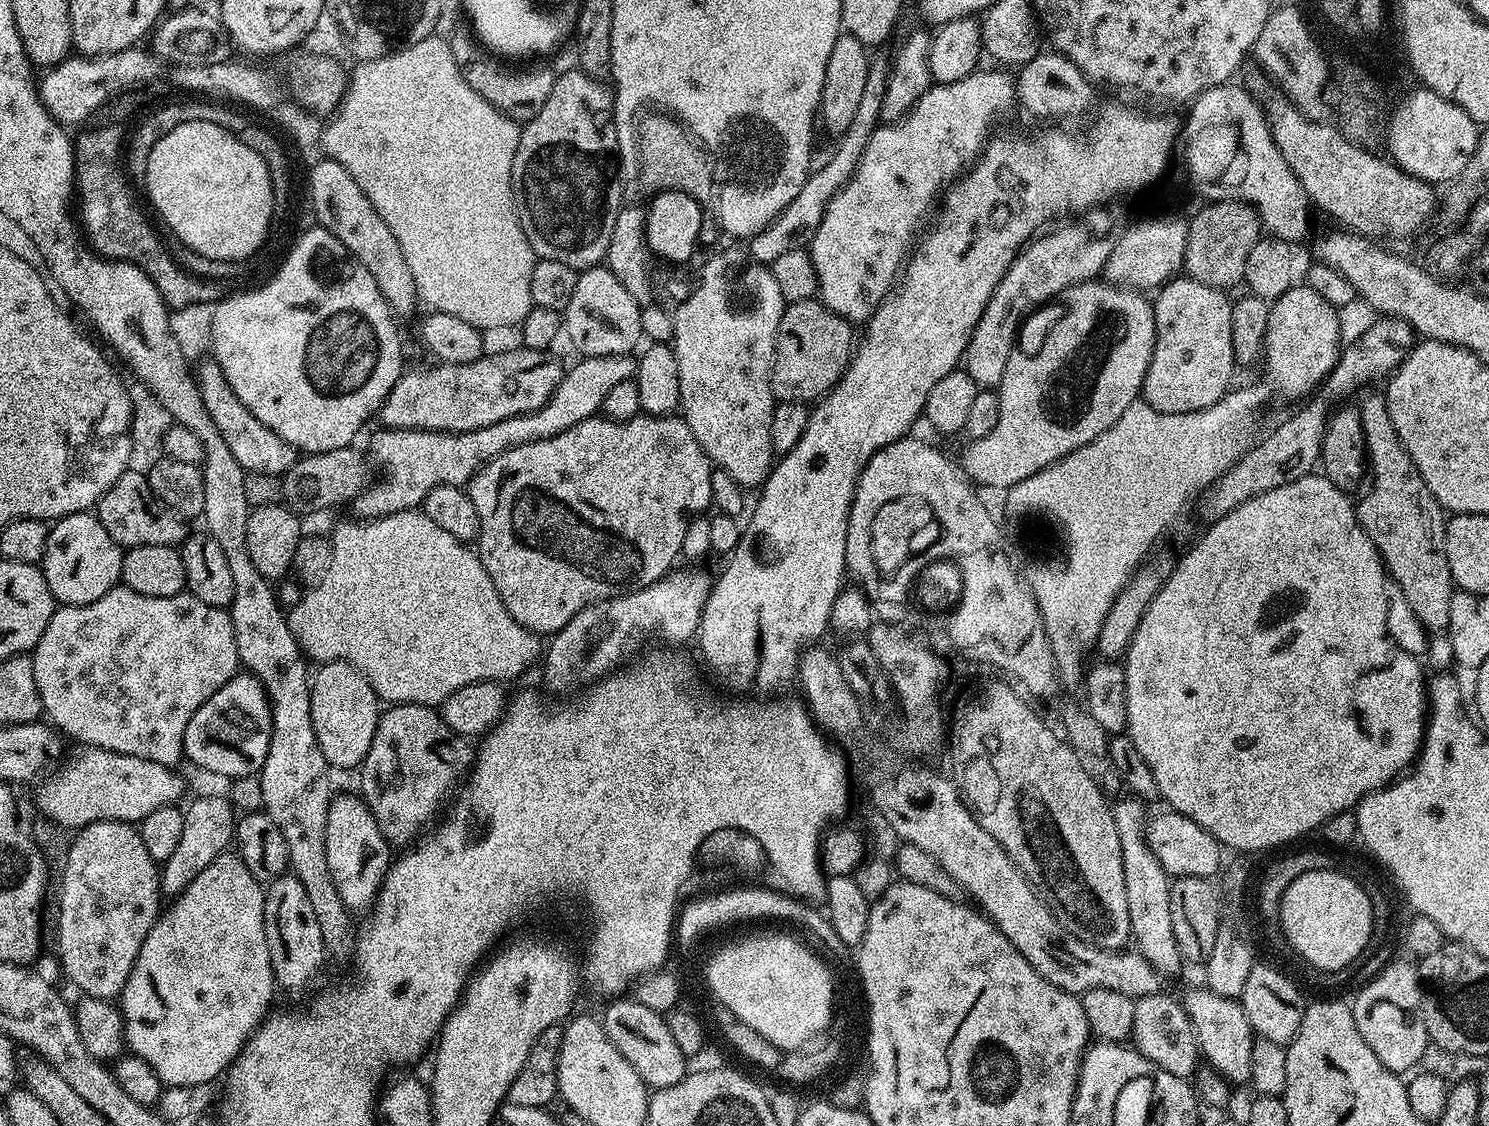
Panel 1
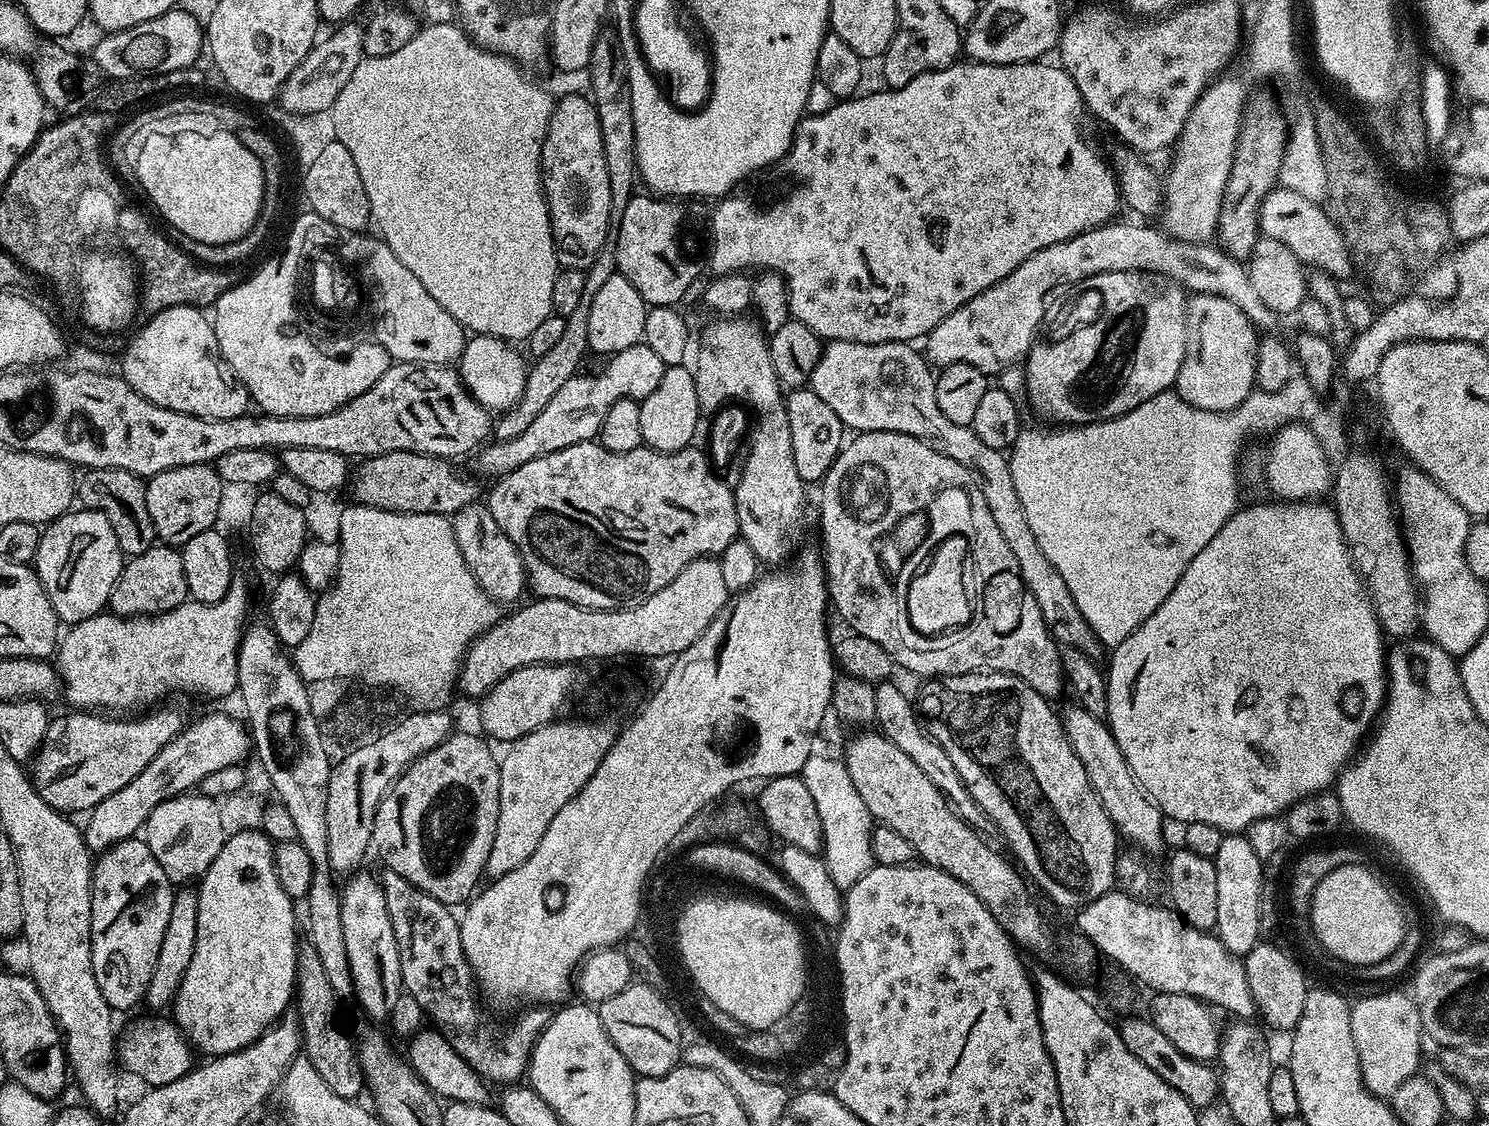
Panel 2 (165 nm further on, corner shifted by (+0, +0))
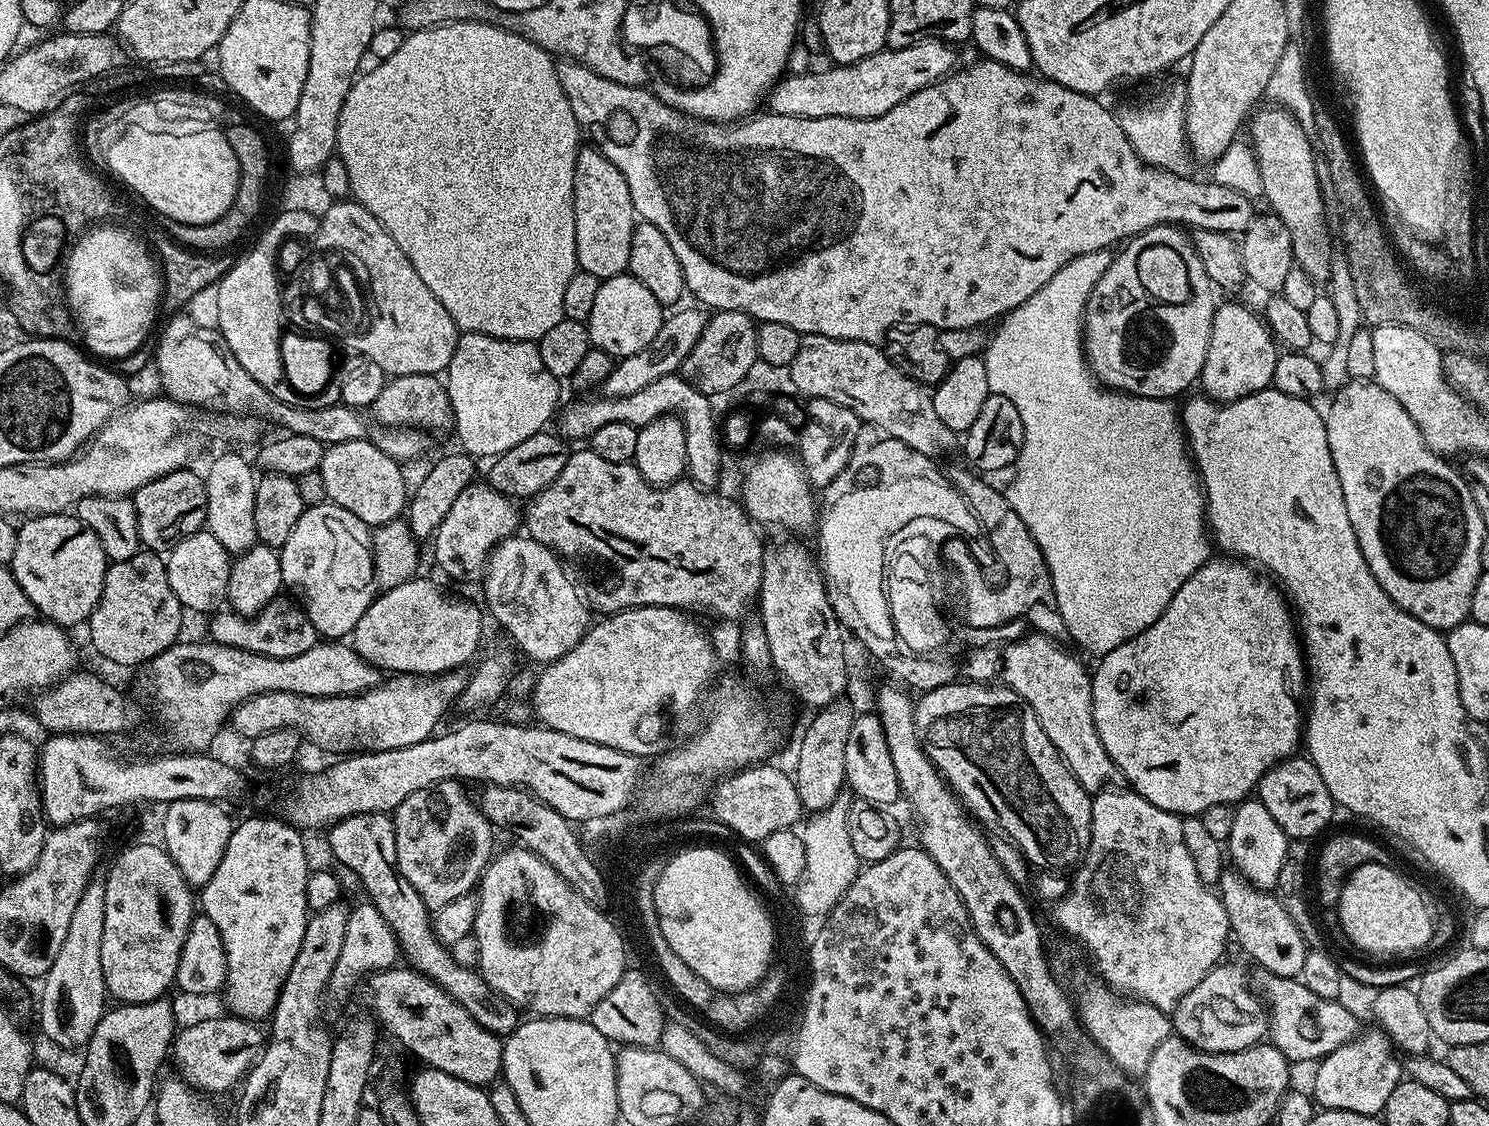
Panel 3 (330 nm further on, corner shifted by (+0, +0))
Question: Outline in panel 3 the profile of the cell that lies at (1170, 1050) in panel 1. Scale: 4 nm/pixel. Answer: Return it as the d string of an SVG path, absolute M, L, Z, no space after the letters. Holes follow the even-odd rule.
M1221 962L1215 968L1210 969L1206 978L1202 978L1202 982L1194 986L1194 990L1190 990L1182 997L1170 1015L1175 1035L1180 1036L1186 1043L1193 1044L1195 1048L1201 1048L1203 1052L1246 1050L1261 1043L1268 1036L1268 1009L1265 1001L1254 991L1249 973L1247 971L1244 973L1244 968L1240 964Z

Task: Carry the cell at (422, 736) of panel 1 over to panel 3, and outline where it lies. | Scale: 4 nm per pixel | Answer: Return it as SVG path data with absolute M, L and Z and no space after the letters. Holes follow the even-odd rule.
M443 780L422 790L414 790L410 798L406 798L391 813L394 826L394 842L398 850L398 862L401 874L418 890L422 902L429 910L446 906L446 902L454 902L454 898L469 895L477 887L484 867L494 855L492 848L492 832L494 826L482 814L479 803L467 792L465 785L459 780Z

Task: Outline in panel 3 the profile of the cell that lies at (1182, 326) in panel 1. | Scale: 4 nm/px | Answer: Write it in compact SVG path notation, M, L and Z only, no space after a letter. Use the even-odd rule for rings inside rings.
M1217 303L1214 322L1210 330L1210 346L1206 350L1206 362L1200 371L1199 387L1204 387L1203 395L1209 400L1217 401L1221 404L1229 404L1232 400L1246 398L1255 392L1269 387L1272 383L1274 366L1278 355L1278 344L1268 325L1264 323L1259 315L1256 316L1244 304L1224 304Z

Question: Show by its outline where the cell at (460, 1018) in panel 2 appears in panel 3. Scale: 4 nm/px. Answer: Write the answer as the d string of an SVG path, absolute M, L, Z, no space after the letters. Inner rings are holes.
M363 812L362 814L358 814L357 816L350 816L347 820L342 820L339 823L336 823L334 825L331 825L327 829L328 832L328 848L330 851L332 851L332 856L334 859L337 860L338 863L341 864L344 868L349 868L350 871L353 872L354 875L360 876L360 884L362 887L365 888L366 891L368 891L367 899L373 904L374 907L378 910L378 914L382 914L382 918L388 925L390 926L390 930L392 933L396 935L396 940L398 943L400 943L400 950L403 956L403 959L405 960L411 967L415 968L416 971L421 972L424 977L428 980L432 980L433 983L437 984L438 987L440 987L442 990L449 992L453 998L457 1000L458 1003L466 1009L468 1013L470 1013L471 1016L473 1016L474 1019L476 1019L481 1026L483 1026L486 1030L490 1030L491 1032L496 1033L497 1036L504 1038L507 1037L508 1033L512 1031L513 1028L516 1027L518 1023L518 1009L515 1004L511 1004L509 1000L505 1000L504 997L496 995L495 992L493 992L491 986L483 978L480 976L479 971L465 968L463 964L458 963L456 960L452 959L451 951L446 947L444 943L442 943L439 938L436 936L436 932L432 928L432 917L433 913L428 909L428 907L425 906L425 904L422 902L422 898L418 894L418 890L414 890L414 886L410 886L410 882L406 882L406 878L401 874L400 868L396 865L398 862L398 850L396 849L396 843L394 842L394 826L392 825L392 818L391 815L387 812Z

